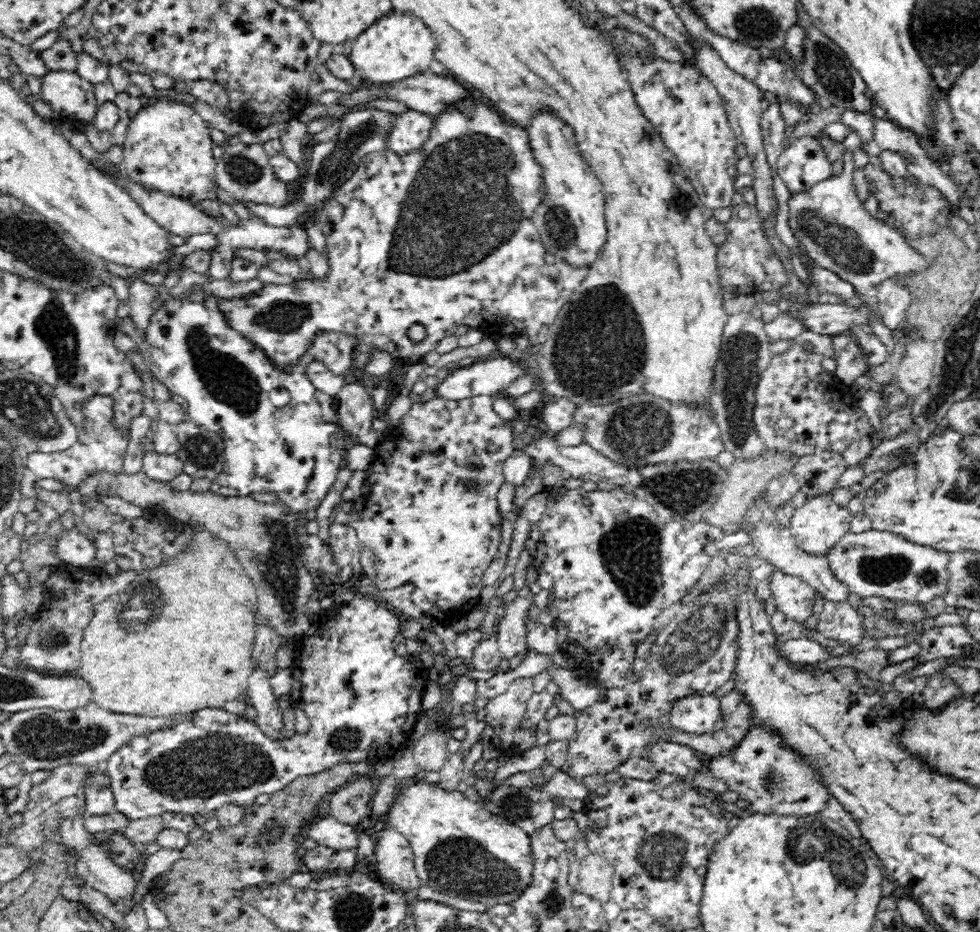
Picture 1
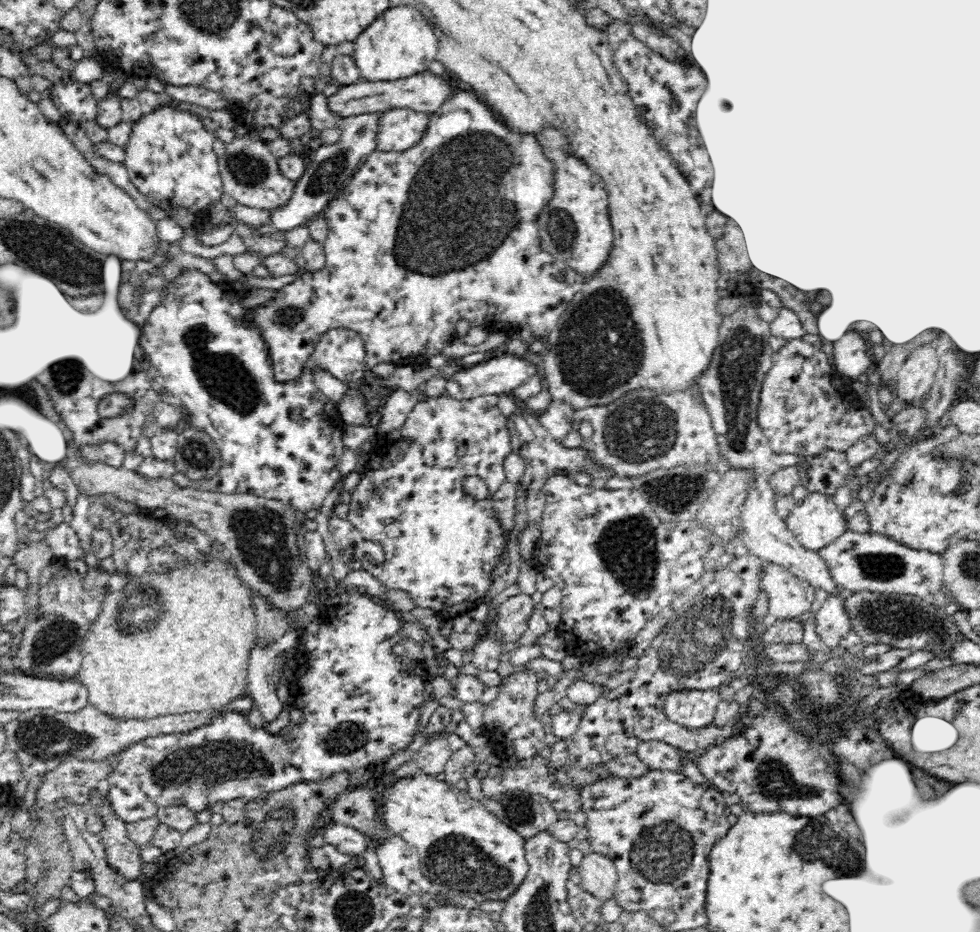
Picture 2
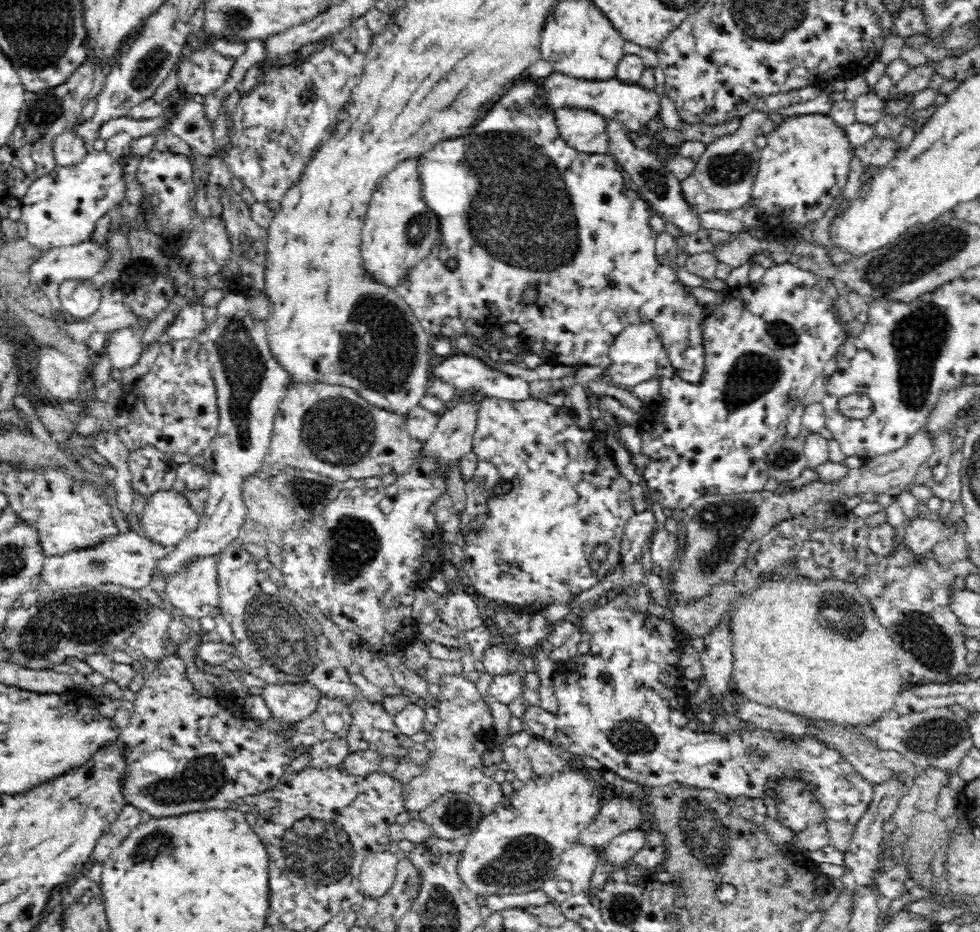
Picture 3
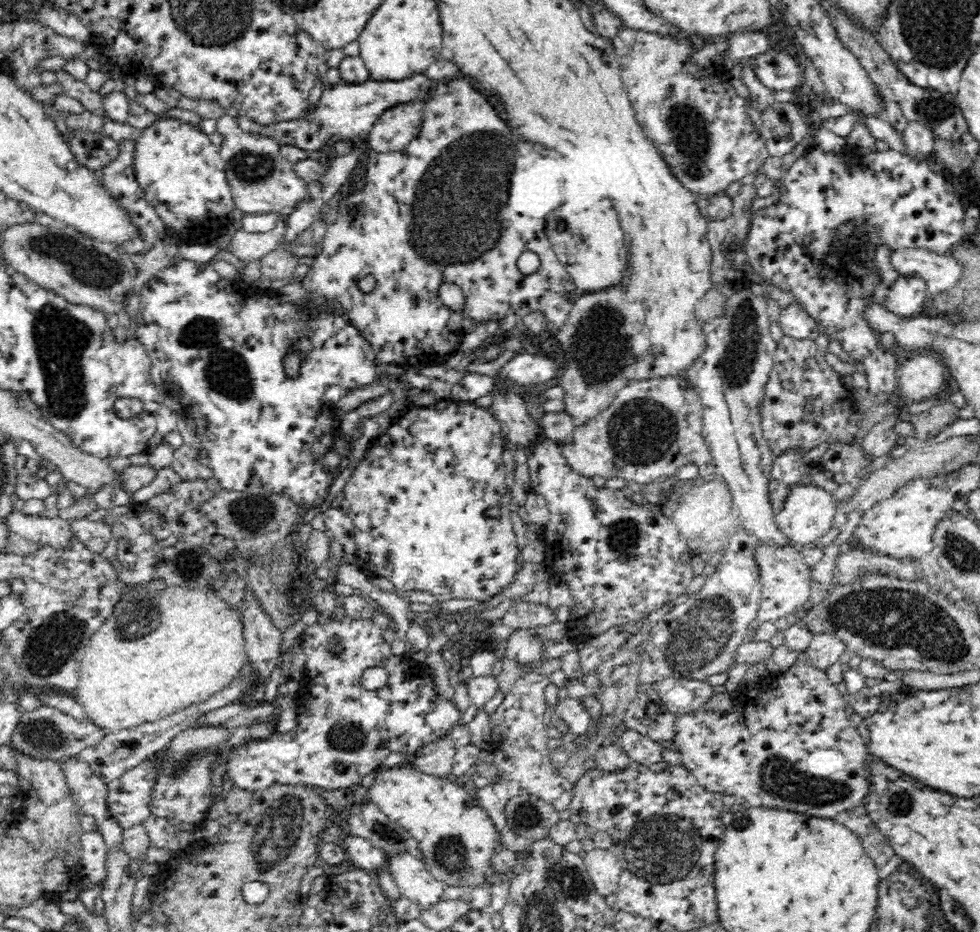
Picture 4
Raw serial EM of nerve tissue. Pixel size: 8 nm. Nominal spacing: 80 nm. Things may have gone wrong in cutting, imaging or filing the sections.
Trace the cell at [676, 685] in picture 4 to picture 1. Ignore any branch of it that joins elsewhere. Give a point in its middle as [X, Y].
[697, 713]

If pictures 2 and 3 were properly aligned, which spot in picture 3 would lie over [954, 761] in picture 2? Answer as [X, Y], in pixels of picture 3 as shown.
[25, 761]

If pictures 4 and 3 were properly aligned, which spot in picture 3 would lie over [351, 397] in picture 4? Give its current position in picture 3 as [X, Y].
[628, 397]

